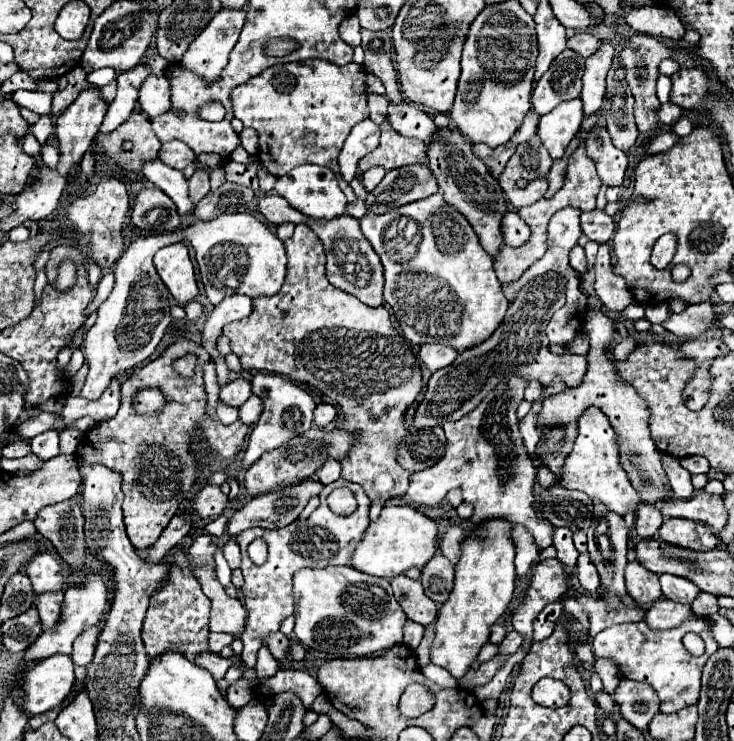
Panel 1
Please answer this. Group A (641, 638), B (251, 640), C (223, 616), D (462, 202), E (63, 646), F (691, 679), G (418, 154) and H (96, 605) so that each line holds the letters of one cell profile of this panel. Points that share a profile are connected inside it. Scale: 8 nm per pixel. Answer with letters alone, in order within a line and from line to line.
A F
B
C
D
E H
G

